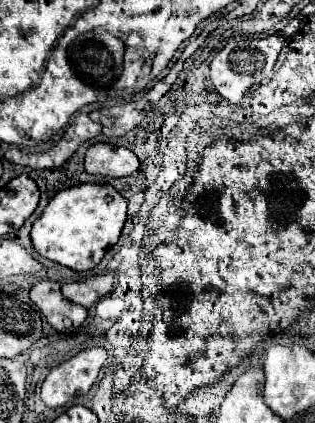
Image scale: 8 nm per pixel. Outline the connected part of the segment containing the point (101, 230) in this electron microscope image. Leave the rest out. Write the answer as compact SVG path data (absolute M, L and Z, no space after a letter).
M83 183L59 191L33 223L31 241L39 255L75 271L93 269L109 247L119 241L125 225L127 201L109 183Z

